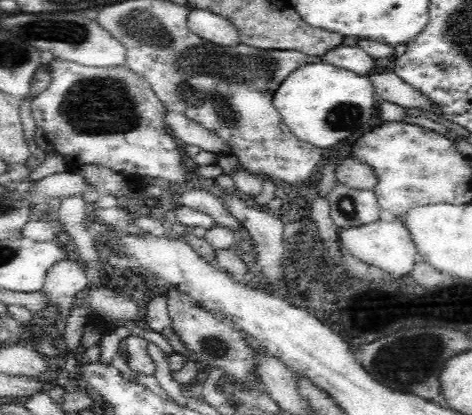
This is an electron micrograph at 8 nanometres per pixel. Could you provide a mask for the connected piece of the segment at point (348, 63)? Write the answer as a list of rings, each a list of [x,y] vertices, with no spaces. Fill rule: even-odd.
[[[345,44],[326,51],[324,55],[319,56],[319,61],[347,69],[362,76],[368,76],[372,69],[382,68],[389,64],[386,60],[373,58],[369,53],[366,53],[366,50],[362,50],[356,45],[347,46]]]

